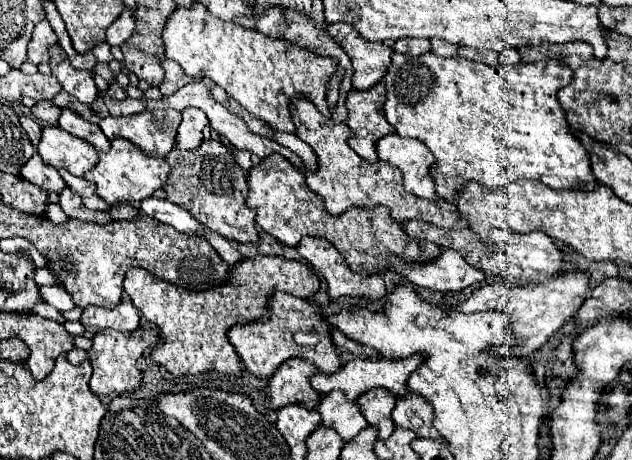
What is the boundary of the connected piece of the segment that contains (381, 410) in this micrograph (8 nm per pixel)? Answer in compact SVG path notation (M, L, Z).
M383 388L369 390L367 394L357 398L357 406L367 420L369 426L375 426L379 432L379 440L387 440L391 432L395 430L395 424L391 420L391 410L395 408L395 398L385 392Z

